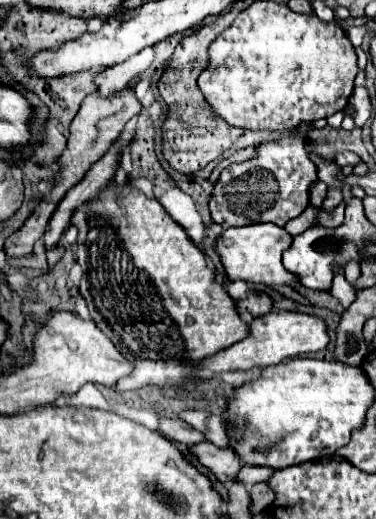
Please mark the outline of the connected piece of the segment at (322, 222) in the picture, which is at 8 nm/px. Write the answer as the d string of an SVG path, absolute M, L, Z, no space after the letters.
M339 204L332 212L324 212L320 210L318 214L318 222L314 226L328 226L328 228L336 228L340 226L340 217L344 215L344 204Z

